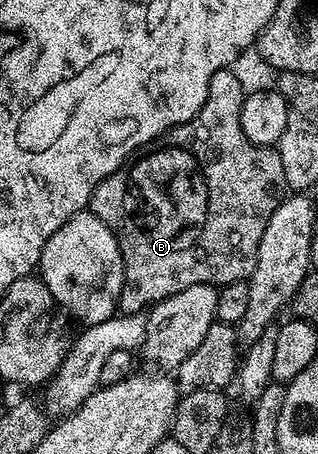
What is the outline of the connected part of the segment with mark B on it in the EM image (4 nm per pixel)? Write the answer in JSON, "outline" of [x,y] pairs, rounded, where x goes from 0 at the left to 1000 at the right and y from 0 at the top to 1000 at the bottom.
{"outline":[[[726,150],[689,152],[660,165],[660,192],[648,192],[648,227],[585,271],[547,278],[528,291],[513,293],[506,302],[491,304],[475,319],[462,322],[437,341],[418,344],[390,357],[377,370],[362,372],[308,412],[289,423],[283,445],[283,465],[346,500],[346,509],[371,526],[371,544],[384,553],[384,579],[390,581],[390,621],[377,643],[377,667],[371,674],[381,692],[396,689],[453,689],[491,665],[547,650],[560,641],[585,641],[585,632],[613,628],[676,628],[701,632],[730,626],[739,619],[770,619],[792,608],[805,586],[805,564],[811,562],[811,535],[824,535],[824,509],[836,509],[836,491],[849,491],[849,474],[877,456],[909,423],[899,403],[899,377],[887,377],[887,350],[865,326],[840,319],[802,319],[774,306],[761,289],[755,256],[761,253],[761,227],[774,211],[774,194],[755,181],[755,170]]]}

